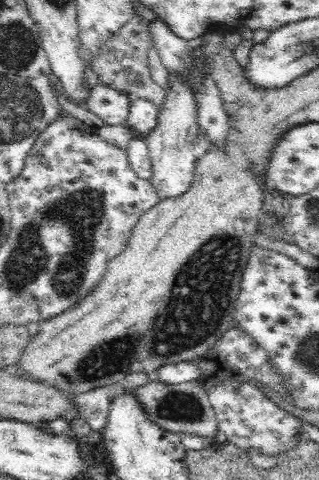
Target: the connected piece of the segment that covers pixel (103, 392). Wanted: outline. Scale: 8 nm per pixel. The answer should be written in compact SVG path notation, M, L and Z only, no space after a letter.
M112 385L82 392L73 398L77 406L76 415L86 420L93 431L101 431L106 425L112 398Z

